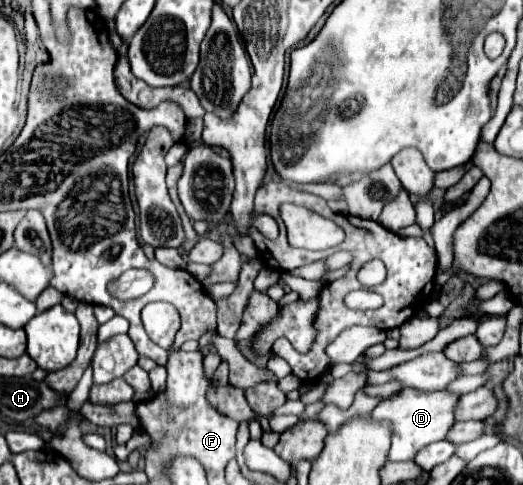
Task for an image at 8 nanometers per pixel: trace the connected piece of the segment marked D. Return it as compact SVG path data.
M402 389L400 393L392 395L380 402L374 409L374 419L388 419L392 421L392 447L388 453L390 461L412 461L414 455L434 443L446 439L446 433L456 423L456 407L458 407L460 393L452 391L418 391L418 389Z

